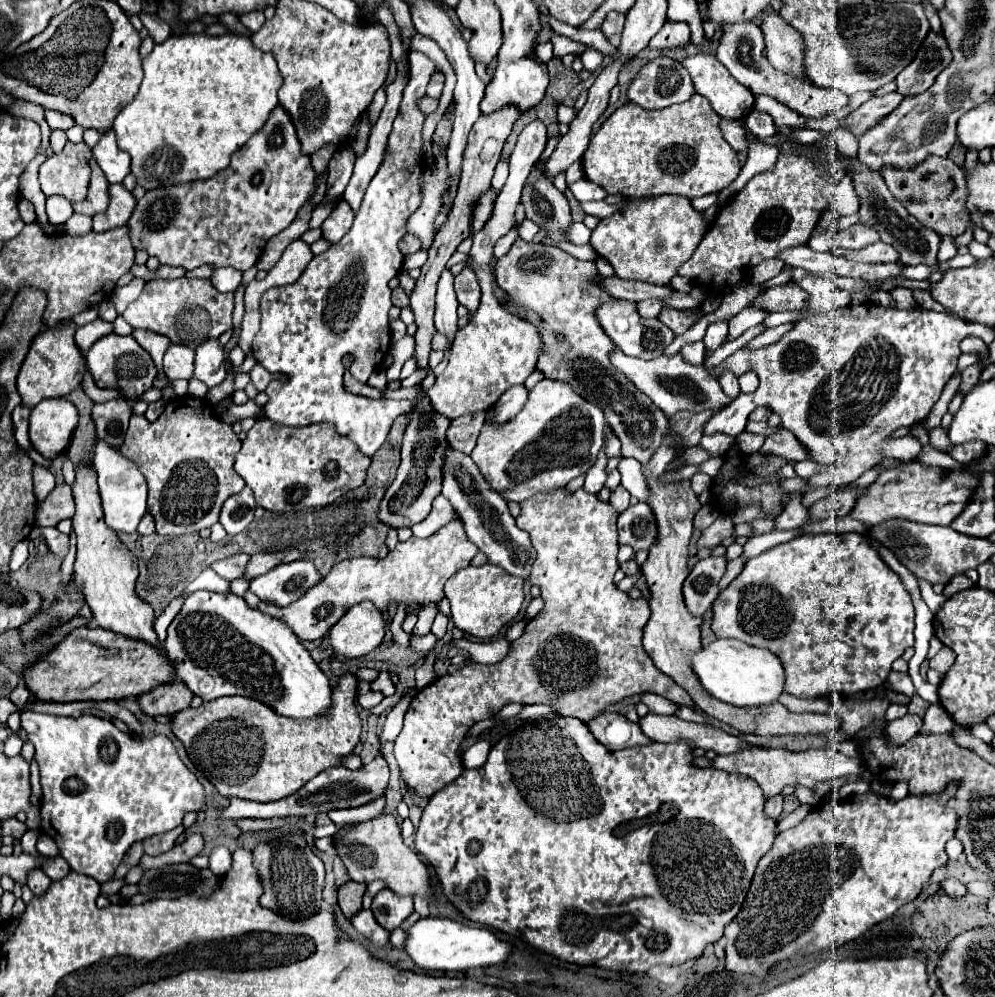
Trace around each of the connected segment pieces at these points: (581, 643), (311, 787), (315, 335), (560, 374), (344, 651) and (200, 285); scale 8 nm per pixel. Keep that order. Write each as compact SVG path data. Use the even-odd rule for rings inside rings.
M583 488L575 492L551 490L535 494L521 502L521 512L517 516L517 526L523 528L537 550L537 558L529 576L533 586L541 588L541 598L545 602L543 610L529 620L525 632L519 640L511 642L507 656L491 666L469 662L453 674L437 678L433 684L425 686L411 700L405 714L405 724L401 734L395 738L395 760L401 770L401 778L419 796L433 796L445 784L453 782L461 770L461 758L457 754L465 732L479 720L493 718L505 704L545 704L551 706L561 716L573 716L583 722L599 716L605 706L621 702L627 696L653 692L665 694L671 702L693 706L693 700L681 686L677 686L669 676L661 674L651 662L649 654L643 650L643 628L649 620L649 602L645 598L633 600L627 592L621 592L613 584L613 576L619 570L617 552L617 516L619 512L603 502L597 494L589 494Z
M380 753L373 762L361 766L359 770L347 770L347 768L331 768L323 770L317 774L313 780L309 780L299 792L275 800L275 802L251 802L251 800L239 800L233 798L231 806L221 814L221 818L231 818L231 820L241 820L241 818L289 818L289 816L303 816L303 818L315 818L321 812L329 812L335 808L355 808L363 806L377 796L385 794L389 782L389 768L383 755Z
M409 54L409 84L403 90L399 116L389 134L389 156L371 180L361 208L355 214L351 230L327 252L313 256L297 282L269 288L263 292L261 330L253 340L253 356L271 374L287 374L289 382L271 380L265 394L269 402L263 406L265 416L281 426L309 426L331 422L337 432L359 446L365 456L373 456L385 442L393 422L401 414L409 414L409 400L369 400L345 390L343 356L353 354L355 362L349 372L355 380L367 384L369 376L391 346L389 318L391 288L387 286L403 266L403 254L397 242L407 234L405 222L421 204L419 176L423 172L421 128L425 114L417 108L417 100L425 96L431 74L437 68L425 54Z
M517 238L511 250L497 260L495 268L497 284L509 294L509 300L535 310L545 320L545 328L539 330L545 350L537 368L545 372L545 378L569 382L577 394L599 406L605 412L607 424L621 440L621 454L645 464L667 434L667 416L609 362L609 352L615 350L615 344L597 324L595 308L609 302L611 296L597 286L595 264L581 262L555 246ZM555 334L563 334L565 342L559 344Z
M361 602L331 626L329 644L345 658L361 658L375 650L383 636L385 616L371 602Z
M177 278L177 280L151 280L145 284L141 296L127 306L125 314L121 314L133 328L145 328L163 336L173 334L173 344L185 344L189 348L201 346L201 342L207 342L209 338L219 338L223 332L233 328L233 292L221 294L213 288L209 278Z

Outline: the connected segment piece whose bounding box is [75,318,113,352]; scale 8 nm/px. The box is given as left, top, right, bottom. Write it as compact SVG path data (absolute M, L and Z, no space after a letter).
M97 318L95 322L77 328L77 332L75 332L75 342L77 342L77 346L79 346L83 352L87 352L95 340L99 340L101 336L105 336L105 334L109 334L109 332L113 332L113 324L101 320L101 318Z

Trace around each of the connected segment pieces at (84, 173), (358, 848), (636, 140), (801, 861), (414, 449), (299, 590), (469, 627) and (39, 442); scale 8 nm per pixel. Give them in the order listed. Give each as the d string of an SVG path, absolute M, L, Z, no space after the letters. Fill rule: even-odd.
M67 142L59 154L47 158L39 168L39 184L41 184L43 194L45 196L61 194L69 198L71 202L83 202L89 192L89 178L91 178L89 160L91 160L91 148L85 142L77 142L77 144Z
M381 814L373 820L359 822L349 832L339 830L335 836L335 844L345 868L349 870L351 880L365 884L373 880L383 880L385 888L393 890L399 896L421 896L425 900L433 898L429 868L415 852L411 852L411 848L405 846L401 838L401 828L395 822L393 814Z
M695 94L689 102L673 104L661 110L645 110L633 102L619 106L591 138L583 154L585 178L599 184L607 194L623 194L625 198L645 198L657 194L681 194L689 200L729 188L741 172L737 152L725 142L719 130L719 114L709 106L709 100Z
M949 788L945 794L941 796L923 796L923 798L915 798L915 796L905 796L903 800L899 802L891 802L889 798L881 796L881 794L863 794L863 796L851 796L847 800L831 800L831 802L825 802L821 808L817 810L811 810L807 814L807 818L803 822L799 822L795 828L787 830L787 832L781 832L775 842L773 842L773 848L759 860L757 864L757 870L755 870L755 876L753 876L753 882L751 882L751 888L747 892L747 900L743 902L743 908L741 912L731 920L731 924L725 926L725 938L727 938L727 946L725 946L725 954L727 954L727 970L731 972L739 972L739 974L755 974L755 976L765 976L767 970L779 962L779 960L785 960L785 958L793 958L797 954L805 954L805 952L819 952L819 950L825 950L825 948L831 948L831 946L841 946L849 940L855 940L859 938L861 934L865 934L873 924L893 916L903 904L907 902L913 902L923 884L931 878L933 870L935 868L941 868L947 864L949 856L945 854L945 842L949 838L955 836L955 826L957 826L957 814L949 808L945 808L945 802L947 798L953 794L953 790Z
M423 394L409 414L409 424L405 428L401 446L401 466L397 470L395 482L387 488L379 506L381 522L389 524L391 528L411 528L429 514L433 498L441 494L441 458L443 450L451 448L447 442L449 426L451 420L443 414L437 414L433 410L433 404L429 402L429 396Z
M295 560L289 564L281 564L267 574L253 578L249 590L263 602L271 602L277 606L289 606L297 598L301 598L311 586L321 580L321 574L315 570L311 562Z
M483 564L479 568L467 566L449 578L445 596L451 602L451 618L459 630L477 638L493 638L519 614L523 606L523 580L493 564Z
M67 398L41 400L29 418L29 438L35 450L45 458L63 454L71 442L79 412Z

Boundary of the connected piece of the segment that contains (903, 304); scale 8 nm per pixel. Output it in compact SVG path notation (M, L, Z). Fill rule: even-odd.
M895 288L895 290L891 292L891 296L893 296L893 300L895 300L895 304L897 304L899 308L913 308L913 306L917 306L917 302L915 302L913 296L911 296L911 290Z

